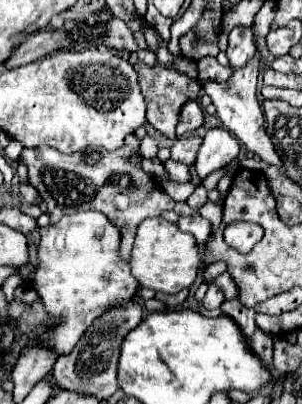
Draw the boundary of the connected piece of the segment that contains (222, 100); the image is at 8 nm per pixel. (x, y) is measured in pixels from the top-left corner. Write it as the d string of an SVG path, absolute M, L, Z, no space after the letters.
M259 53L255 55L255 59L251 59L251 63L247 67L235 71L229 81L225 81L225 83L217 83L217 81L211 81L211 79L205 81L203 83L203 91L211 97L215 109L217 109L217 117L223 121L225 129L235 133L235 137L249 151L257 153L263 161L281 167L281 159L275 153L269 135L265 133L265 127L263 127L265 117L263 117L263 111L261 111L261 107L257 103L257 95L255 95L255 91L257 91L257 71L259 71Z

